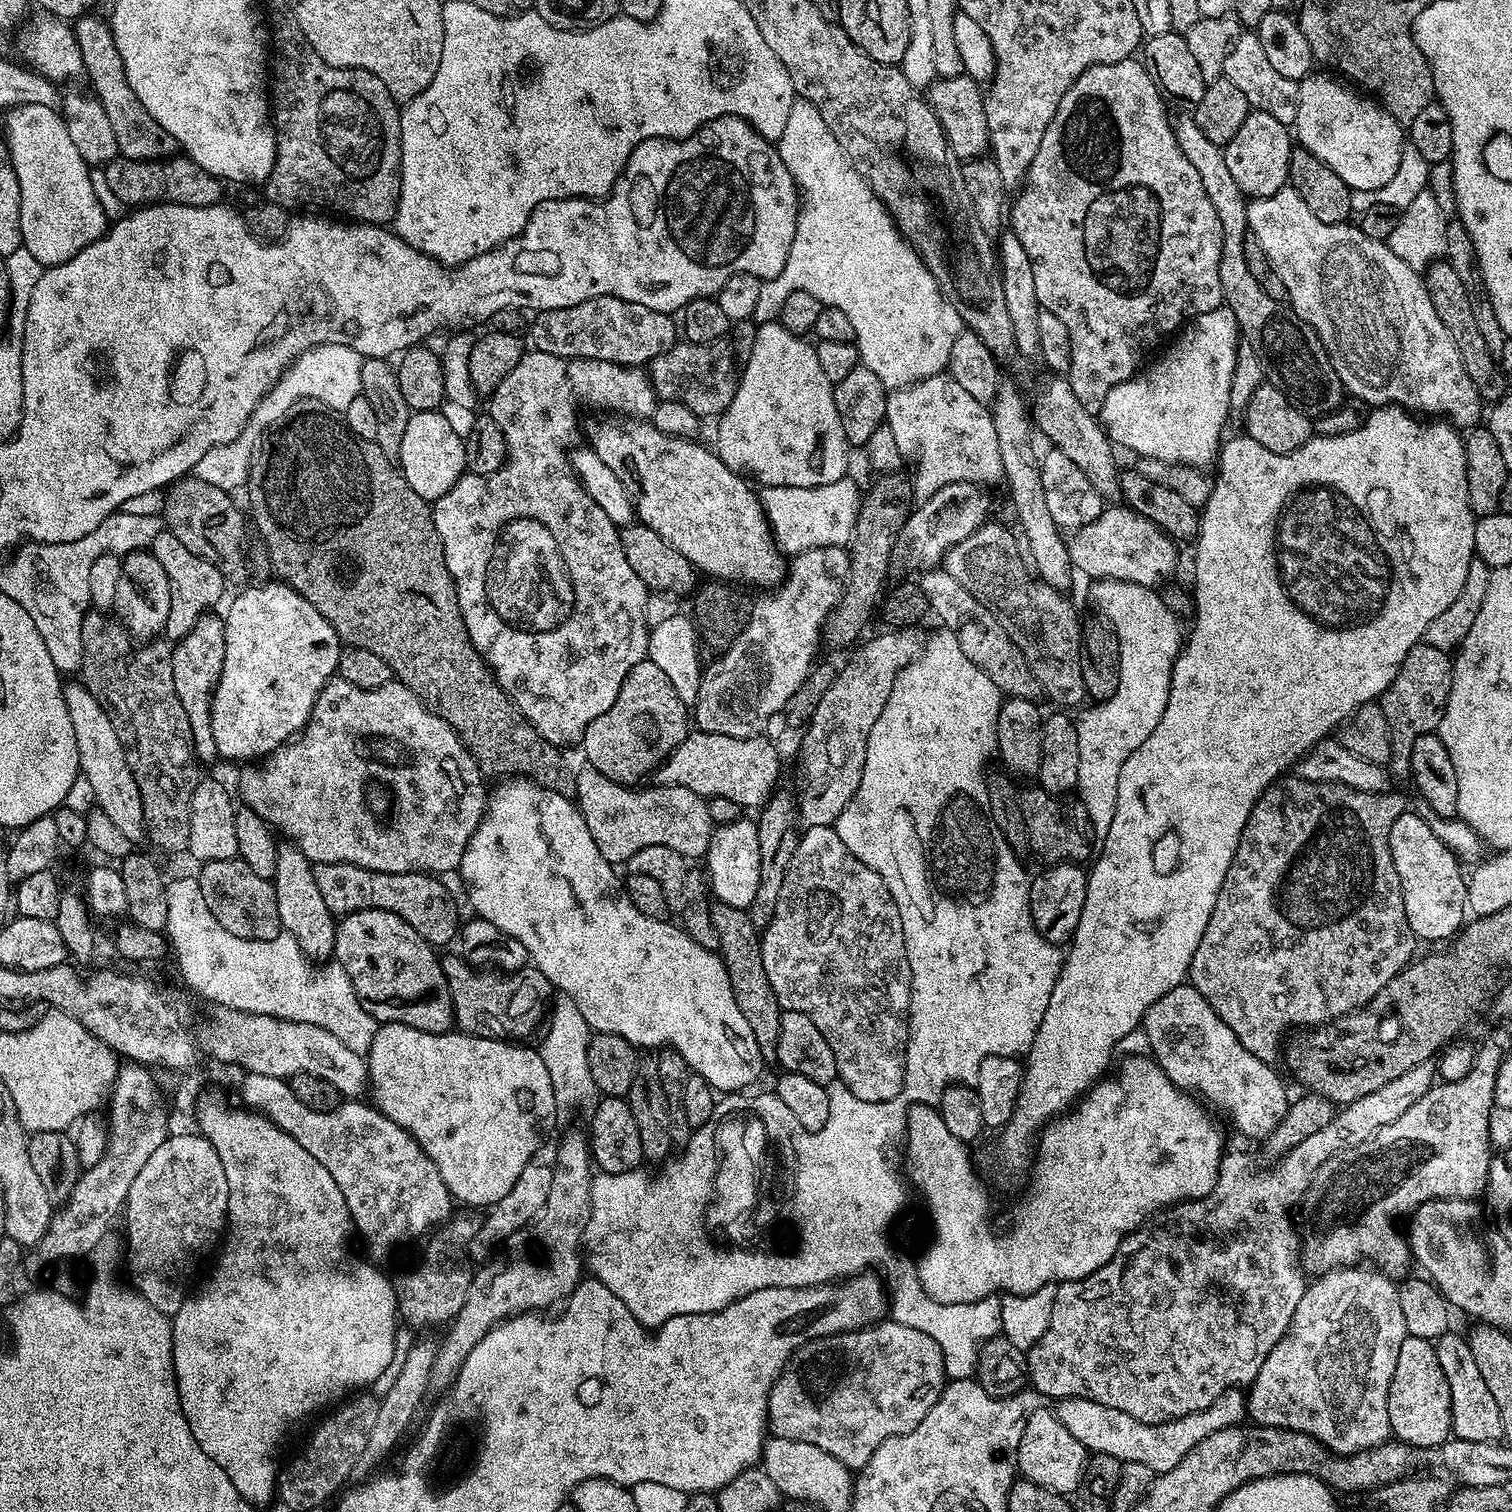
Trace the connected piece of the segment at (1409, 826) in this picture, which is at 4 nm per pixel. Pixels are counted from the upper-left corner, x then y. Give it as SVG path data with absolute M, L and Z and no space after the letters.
M1412 810L1394 818L1394 826L1390 826L1390 854L1394 858L1394 870L1398 870L1398 882L1402 882L1410 930L1421 941L1451 941L1461 931L1468 908L1466 872L1460 869L1457 854L1444 845L1434 830L1430 830L1423 815Z

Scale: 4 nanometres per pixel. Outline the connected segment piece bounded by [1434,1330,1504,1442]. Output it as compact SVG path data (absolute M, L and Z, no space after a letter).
M1449 1330L1434 1340L1438 1362L1442 1362L1442 1374L1446 1374L1446 1382L1450 1382L1450 1402L1452 1403L1452 1436L1457 1440L1466 1442L1497 1442L1503 1437L1504 1422L1498 1408L1498 1402L1494 1402L1494 1394L1490 1394L1490 1386L1486 1386L1486 1378L1482 1376L1482 1370L1478 1370L1478 1362L1474 1362L1474 1354L1470 1350L1467 1339L1459 1336L1455 1330Z

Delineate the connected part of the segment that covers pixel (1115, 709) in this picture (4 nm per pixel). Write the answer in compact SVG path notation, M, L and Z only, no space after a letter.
M1096 580L1093 585L1093 602L1118 634L1120 677L1110 699L1093 703L1093 708L1085 707L1085 712L1076 720L1080 735L1076 788L1078 799L1086 806L1093 833L1105 834L1110 830L1110 822L1114 822L1122 762L1154 734L1154 726L1158 726L1168 705L1174 662L1182 651L1182 632L1180 636L1177 613L1168 607L1167 599L1151 587L1121 580Z

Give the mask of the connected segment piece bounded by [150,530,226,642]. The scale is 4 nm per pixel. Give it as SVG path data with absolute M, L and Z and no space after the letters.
M167 530L160 532L158 538L154 538L150 551L154 554L154 558L158 558L158 562L162 562L162 570L166 570L166 578L170 582L172 620L166 618L163 635L167 636L172 632L168 640L175 642L182 639L200 621L201 616L215 609L212 607L224 596L226 577L214 564L190 554L190 550L186 550L186 546L182 546L182 542L178 542L178 538L174 538L174 534Z

